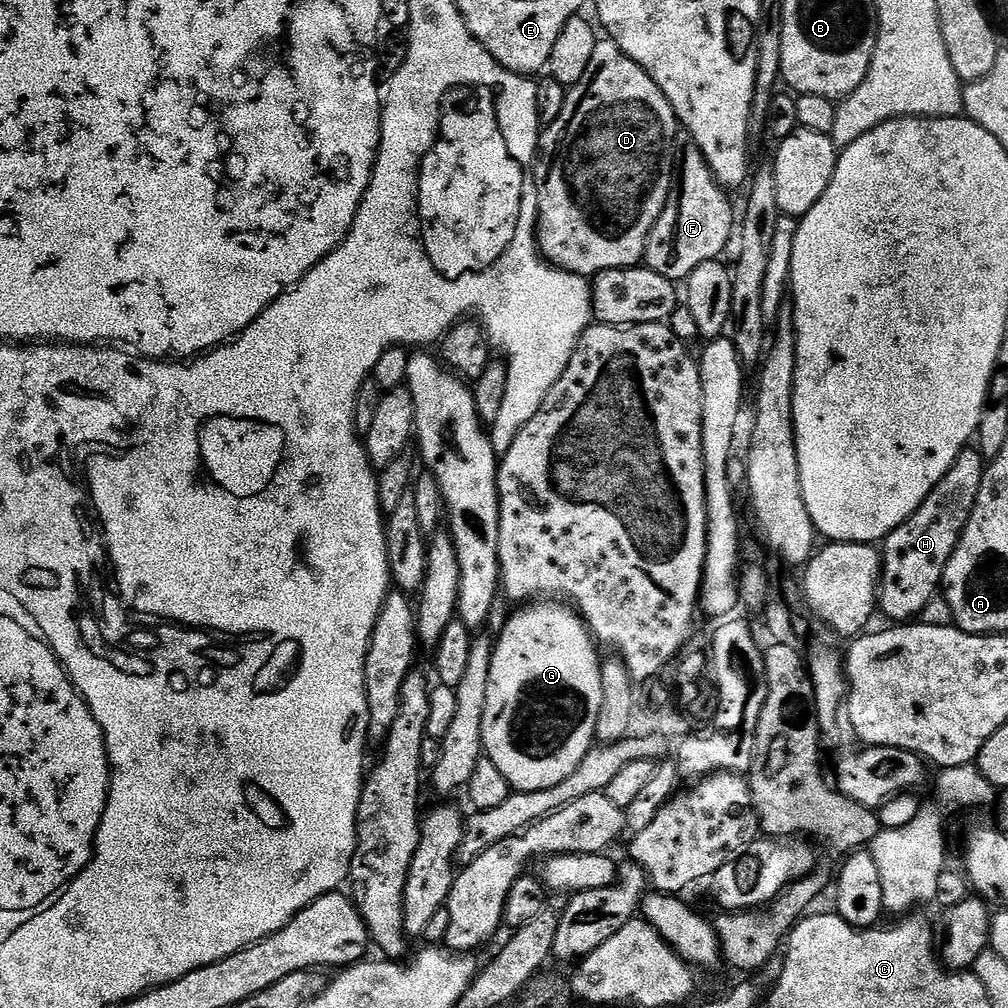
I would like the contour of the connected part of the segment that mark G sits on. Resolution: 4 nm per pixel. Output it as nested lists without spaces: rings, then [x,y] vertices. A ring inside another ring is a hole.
[[[532,602],[524,608],[521,612],[516,612],[504,624],[504,629],[500,632],[500,640],[495,641],[492,649],[492,665],[490,666],[490,686],[486,690],[486,714],[482,718],[482,738],[484,739],[484,752],[487,759],[494,762],[494,766],[498,766],[498,770],[502,770],[502,774],[506,774],[508,783],[512,785],[517,792],[529,792],[530,790],[546,790],[550,786],[558,786],[558,782],[562,782],[562,778],[570,778],[570,774],[574,774],[574,769],[578,767],[578,762],[582,762],[582,758],[586,758],[586,754],[592,747],[596,740],[596,727],[598,726],[598,710],[602,710],[602,674],[600,673],[600,665],[602,663],[602,656],[599,656],[598,645],[592,638],[591,632],[588,631],[587,625],[580,619],[579,615],[567,603],[564,602]]]

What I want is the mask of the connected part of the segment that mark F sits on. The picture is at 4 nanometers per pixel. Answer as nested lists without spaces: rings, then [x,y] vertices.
[[[687,134],[677,135],[676,142],[672,146],[672,166],[674,169],[674,182],[668,191],[666,206],[658,218],[658,222],[652,227],[648,235],[648,245],[644,251],[643,263],[653,268],[658,274],[662,274],[667,280],[673,282],[687,281],[688,275],[702,262],[723,257],[724,247],[728,239],[734,236],[734,216],[732,220],[732,204],[728,201],[729,193],[720,187],[714,178],[702,150],[697,146],[692,137]]]

